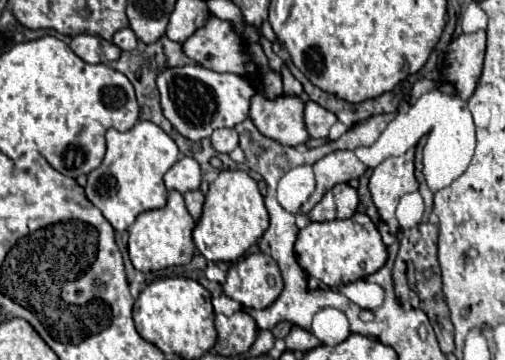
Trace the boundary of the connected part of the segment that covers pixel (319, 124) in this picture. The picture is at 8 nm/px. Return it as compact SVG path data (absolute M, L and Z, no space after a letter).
M308 101L308 103L306 103L304 115L306 115L308 133L310 133L310 137L314 137L314 139L324 139L324 137L328 137L330 127L338 121L334 113L326 111L324 107L320 107L320 105L314 103L314 101Z

